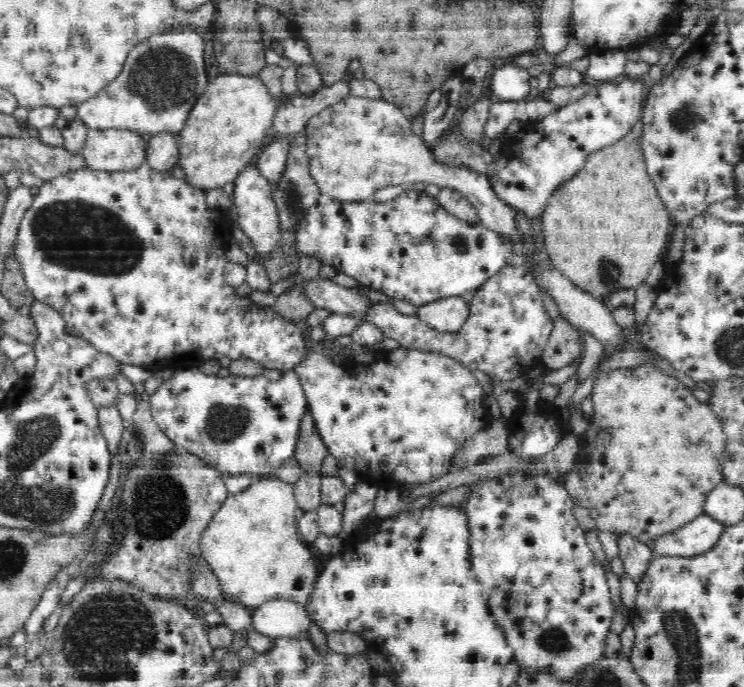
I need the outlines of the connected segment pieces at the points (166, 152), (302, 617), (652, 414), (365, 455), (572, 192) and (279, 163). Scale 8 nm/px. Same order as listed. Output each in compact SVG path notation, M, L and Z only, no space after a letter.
M159 133L147 141L145 162L158 172L167 172L178 164L179 146L175 134Z
M274 600L256 607L252 617L252 628L273 639L298 637L308 633L311 619L308 612L290 600Z
M640 366L636 368L621 368L613 371L602 371L593 382L590 398L593 402L594 415L589 420L588 430L580 437L580 450L578 460L573 464L570 470L567 470L565 476L565 489L568 496L573 500L576 506L584 506L590 511L590 516L596 521L595 529L604 533L614 533L616 537L622 537L623 534L630 534L642 541L647 546L657 540L660 535L677 531L678 528L689 523L691 520L703 514L703 508L709 492L723 482L722 458L726 450L726 433L722 430L707 402L700 402L692 393L692 388L686 387L681 381L678 381L674 375L658 370L654 366Z
M315 335L310 344L305 346L304 362L294 371L301 381L316 430L340 467L357 469L354 458L362 458L372 464L378 462L386 474L394 472L396 482L432 482L452 471L454 454L461 451L474 434L486 430L486 426L493 422L484 405L486 394L474 373L441 354L399 347L365 370L362 364L355 362L335 364L330 359L331 349L337 349L334 341Z
M638 120L630 136L587 155L582 168L552 194L541 216L544 246L549 262L578 288L597 299L604 300L620 289L638 287L647 279L651 269L660 265L659 256L667 242L670 219L647 173L647 164L642 147L640 148L642 124Z
M286 138L272 140L257 158L256 168L272 185L278 184L286 170L290 143Z

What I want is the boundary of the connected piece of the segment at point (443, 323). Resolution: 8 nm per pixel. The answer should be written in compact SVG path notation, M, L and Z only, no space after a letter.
M457 296L422 305L417 308L416 316L432 331L450 333L462 328L469 312L470 303Z

